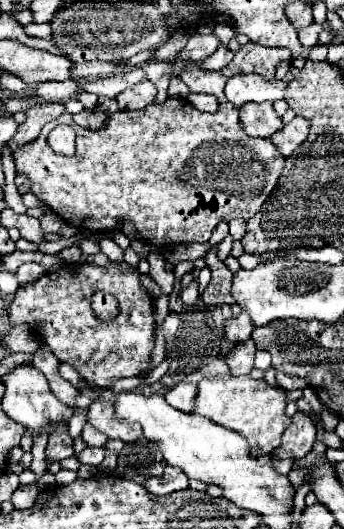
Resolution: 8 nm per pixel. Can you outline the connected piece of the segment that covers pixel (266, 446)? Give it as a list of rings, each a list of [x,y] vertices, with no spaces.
[[[229,376],[229,378],[209,378],[199,382],[199,392],[195,400],[195,414],[211,418],[219,426],[239,432],[247,438],[253,456],[263,456],[273,452],[281,444],[281,434],[289,426],[285,414],[285,390],[269,386],[265,380],[253,380],[251,376]]]

